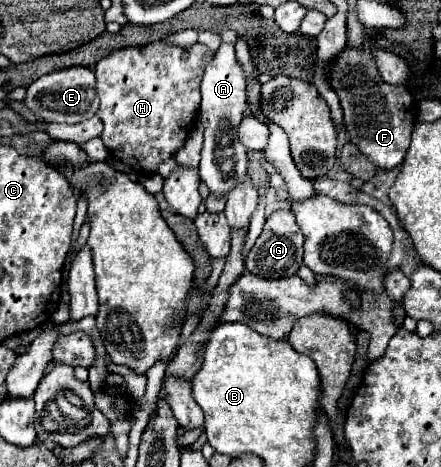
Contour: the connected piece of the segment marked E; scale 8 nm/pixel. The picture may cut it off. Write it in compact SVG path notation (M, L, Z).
M71 66L71 68L63 68L63 70L55 70L51 74L45 74L27 86L27 94L25 94L23 104L33 114L37 114L37 118L41 118L45 122L77 124L79 120L87 120L99 108L95 74L87 66Z

